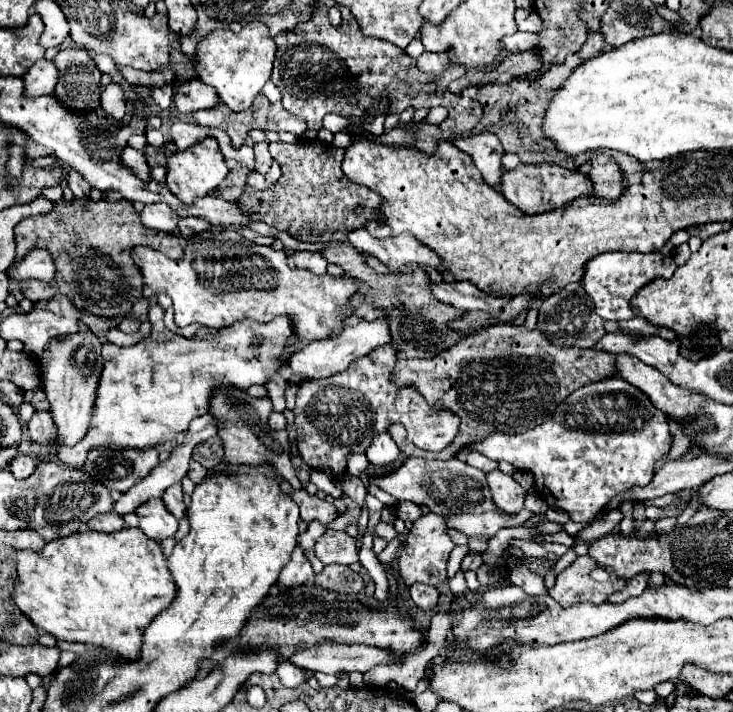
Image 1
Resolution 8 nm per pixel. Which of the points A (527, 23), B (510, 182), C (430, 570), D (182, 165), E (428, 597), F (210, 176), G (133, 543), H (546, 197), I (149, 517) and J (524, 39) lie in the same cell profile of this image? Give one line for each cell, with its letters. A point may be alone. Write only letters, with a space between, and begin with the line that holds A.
A
B H
C
D F
E
G
I
J

